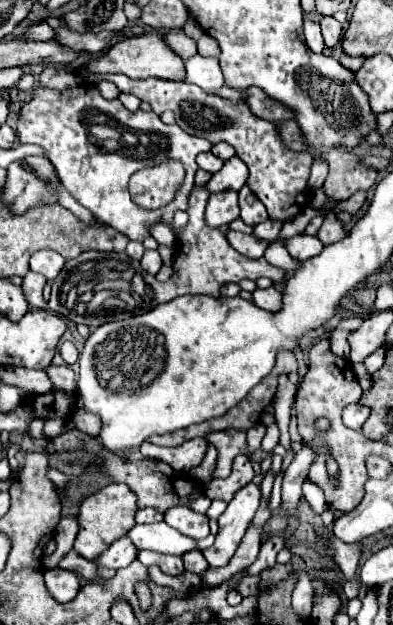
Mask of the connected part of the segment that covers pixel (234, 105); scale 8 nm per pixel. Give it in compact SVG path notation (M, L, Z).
M81 70L81 76L89 76L93 80L107 78L113 84L119 86L121 92L129 92L137 96L139 100L145 100L151 104L155 114L163 114L165 110L171 110L175 114L177 124L193 134L203 136L209 142L229 142L237 156L249 166L249 182L247 186L257 194L257 198L265 204L271 220L287 222L291 220L301 208L307 206L309 192L307 192L307 180L309 180L309 168L313 164L313 156L307 152L293 152L283 146L277 134L277 124L269 120L257 118L247 102L243 100L227 100L215 94L209 94L201 90L195 84L185 82L167 82L161 78L147 78L147 80L133 80L125 74L91 74L87 70Z

